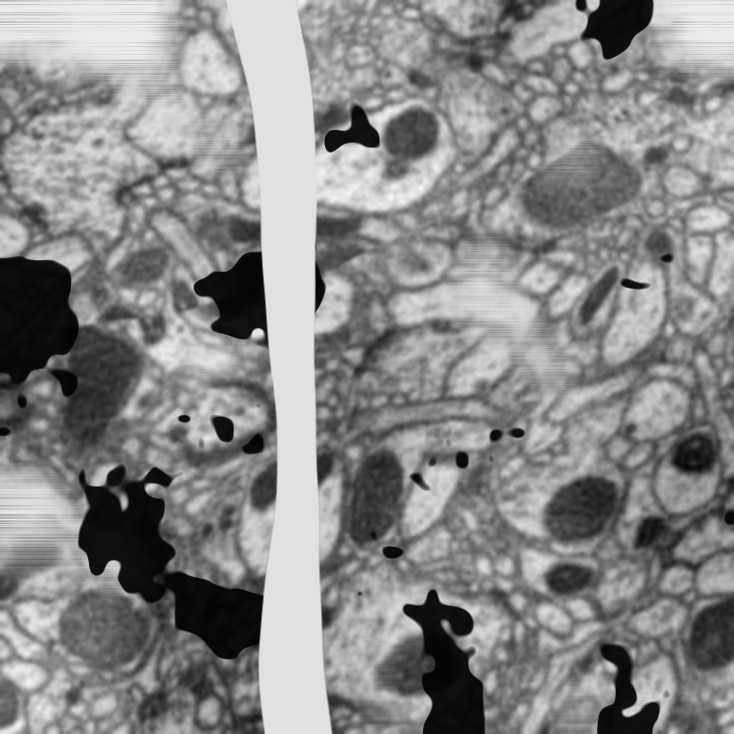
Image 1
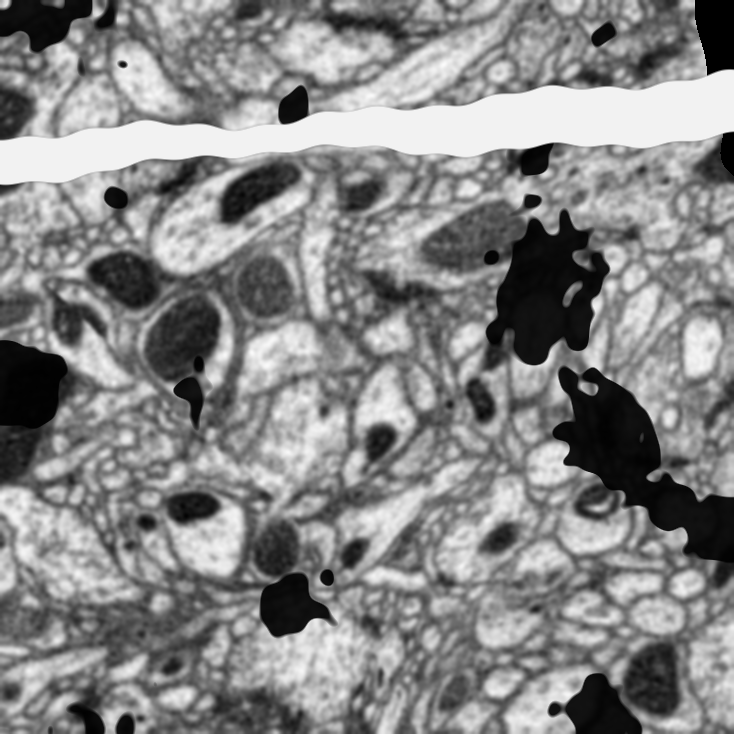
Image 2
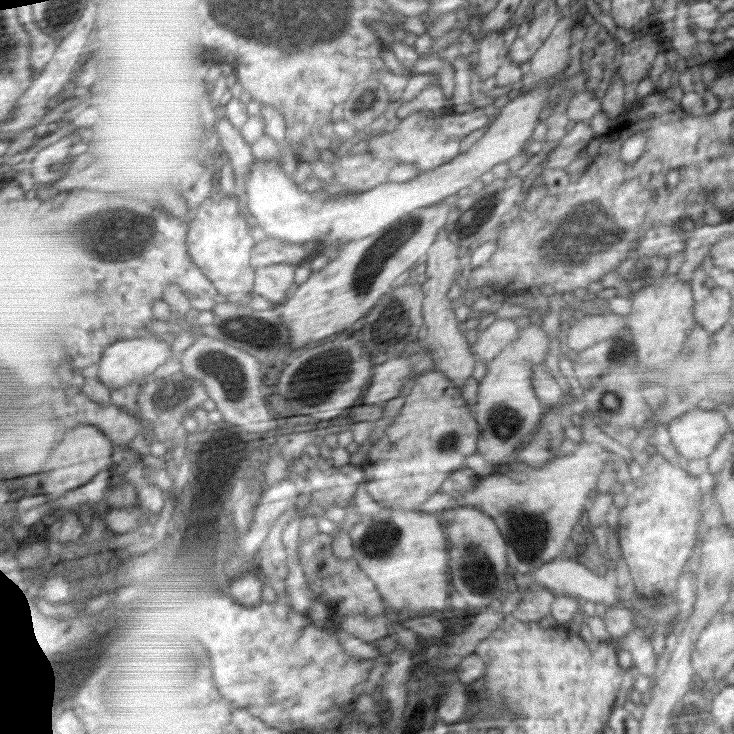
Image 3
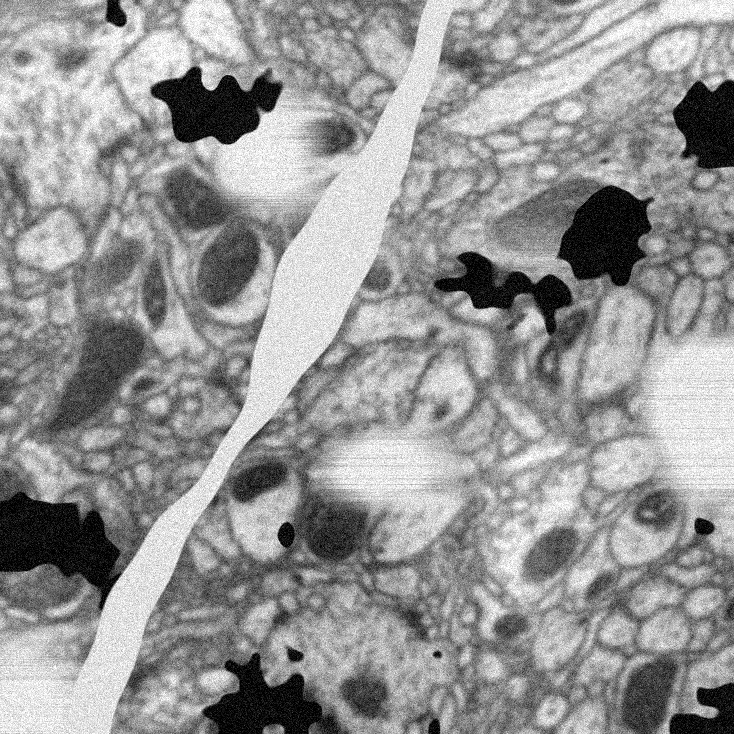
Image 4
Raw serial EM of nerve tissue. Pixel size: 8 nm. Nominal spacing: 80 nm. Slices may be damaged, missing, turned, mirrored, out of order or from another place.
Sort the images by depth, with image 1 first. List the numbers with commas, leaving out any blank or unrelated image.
1, 4, 2, 3

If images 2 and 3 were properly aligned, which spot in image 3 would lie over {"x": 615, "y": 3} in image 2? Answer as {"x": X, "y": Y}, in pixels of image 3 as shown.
{"x": 678, "y": 11}

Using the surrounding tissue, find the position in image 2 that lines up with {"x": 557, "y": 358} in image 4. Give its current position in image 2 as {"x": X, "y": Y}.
{"x": 483, "y": 377}

